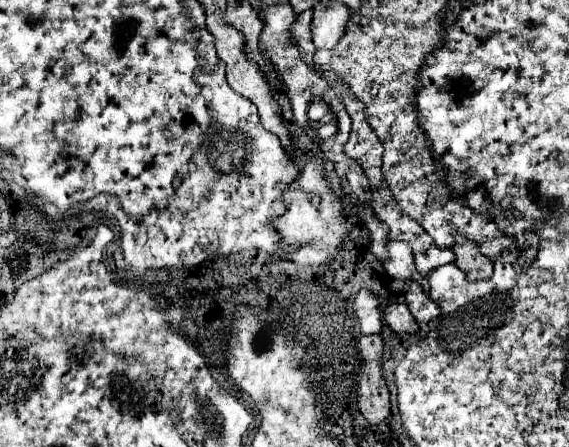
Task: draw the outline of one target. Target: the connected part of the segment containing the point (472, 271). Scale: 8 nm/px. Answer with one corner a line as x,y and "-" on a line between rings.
457,237
455,245
453,245
453,253
457,255
455,265
461,267
469,281
477,281
477,279
489,279
493,273
493,263
483,257
479,253
479,245
475,245
473,241
469,241
467,237

